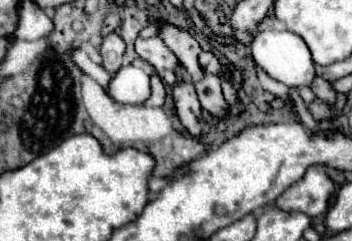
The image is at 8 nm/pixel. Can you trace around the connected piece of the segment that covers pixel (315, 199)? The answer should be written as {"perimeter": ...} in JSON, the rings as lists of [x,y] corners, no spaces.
{"perimeter":[[[321,166],[307,168],[305,176],[291,184],[275,202],[283,210],[301,210],[313,218],[323,216],[335,196],[335,184]]]}

